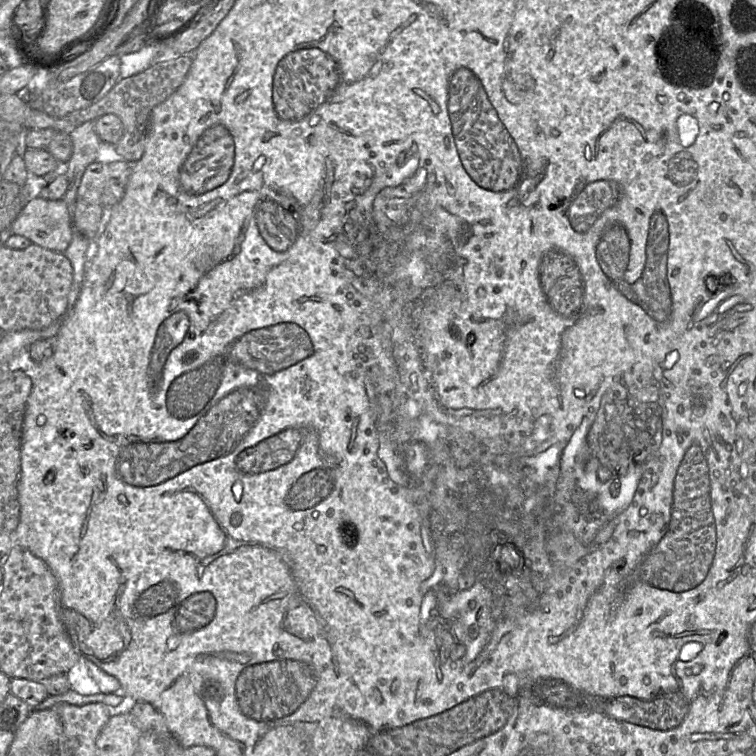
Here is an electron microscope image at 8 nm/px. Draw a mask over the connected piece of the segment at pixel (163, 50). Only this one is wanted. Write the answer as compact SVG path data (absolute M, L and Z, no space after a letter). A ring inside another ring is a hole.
M169 42L164 44L144 44L138 51L120 57L120 78L128 78L160 61L178 56L181 55L172 53Z

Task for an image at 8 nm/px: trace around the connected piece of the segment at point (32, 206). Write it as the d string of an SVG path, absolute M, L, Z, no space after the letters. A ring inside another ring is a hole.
M33 198L11 224L11 233L27 238L32 244L63 253L73 237L69 208L64 199Z

